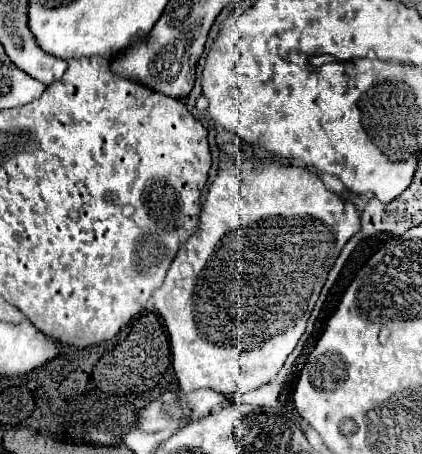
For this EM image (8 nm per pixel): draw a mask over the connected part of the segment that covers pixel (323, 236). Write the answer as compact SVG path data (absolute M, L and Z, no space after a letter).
M242 164L234 170L220 170L216 180L210 184L208 188L208 196L202 204L202 212L200 212L200 226L198 230L182 244L184 252L178 252L172 266L168 268L166 280L162 284L162 288L158 288L152 298L154 298L154 312L158 314L158 318L162 320L168 338L170 338L170 350L172 350L172 366L180 384L180 390L184 392L194 392L200 388L210 388L222 394L246 394L266 382L270 382L272 378L276 378L276 374L280 372L280 368L284 366L286 358L290 356L290 352L296 348L300 336L304 334L306 328L306 320L310 318L312 306L318 300L318 294L328 278L330 268L334 266L340 250L344 248L344 244L356 234L360 232L360 216L356 212L356 206L350 200L344 200L342 196L330 192L322 180L318 178L318 174L296 168L296 166L266 166L262 170L256 170L254 164Z

